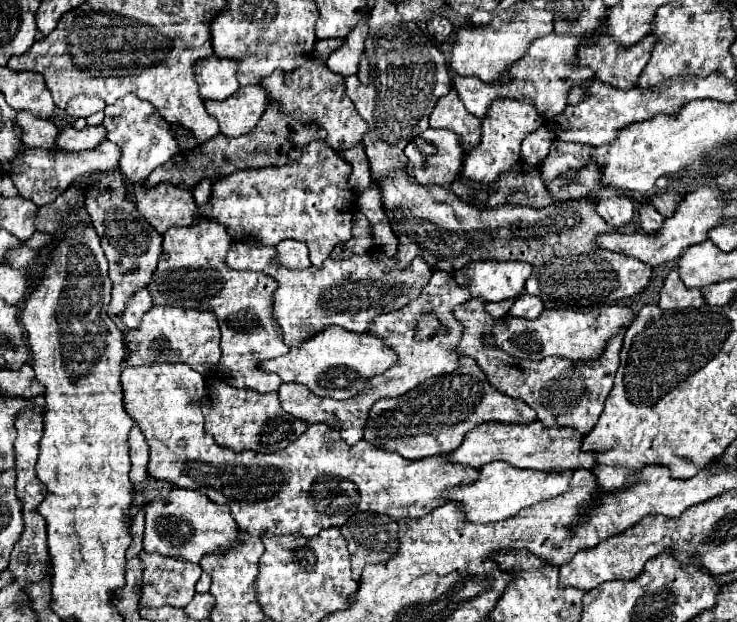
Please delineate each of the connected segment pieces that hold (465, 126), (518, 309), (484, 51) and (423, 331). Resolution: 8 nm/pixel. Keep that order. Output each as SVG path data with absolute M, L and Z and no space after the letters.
M454 89L442 99L438 99L430 115L430 127L450 129L452 133L456 133L460 137L464 153L468 153L480 143L480 119L466 111L464 103L460 101Z
M522 293L522 295L516 297L516 301L510 307L508 315L512 315L512 317L524 317L524 319L536 319L542 311L544 311L544 303L538 297Z
M518 1L516 5L498 11L490 23L486 25L474 25L474 23L464 23L456 31L454 47L452 47L452 57L450 57L450 67L458 75L474 75L480 77L482 81L494 81L510 63L520 59L522 51L526 45L530 45L534 39L552 33L554 29L554 13L546 9L534 9L524 1Z
M426 313L418 317L418 329L416 329L416 339L430 339L438 333L446 331L446 327L438 321L434 313Z

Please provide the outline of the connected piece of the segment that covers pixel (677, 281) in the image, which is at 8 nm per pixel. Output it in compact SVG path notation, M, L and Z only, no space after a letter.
M670 271L662 291L660 291L660 303L658 307L662 311L666 309L686 309L686 307L700 307L704 305L704 297L700 289L688 289L682 279L678 277L678 271Z

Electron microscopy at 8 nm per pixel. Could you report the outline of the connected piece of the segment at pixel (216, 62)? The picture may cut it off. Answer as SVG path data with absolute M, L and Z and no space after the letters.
M216 55L204 57L194 65L196 81L202 99L226 99L238 89L238 65L234 59L220 59Z

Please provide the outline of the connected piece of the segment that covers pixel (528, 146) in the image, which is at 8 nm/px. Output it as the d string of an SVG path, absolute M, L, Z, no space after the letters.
M542 125L540 129L536 129L534 133L530 133L520 147L520 155L522 161L528 165L538 165L542 163L542 159L548 155L550 151L550 143L554 143L554 135L550 135L550 131Z

